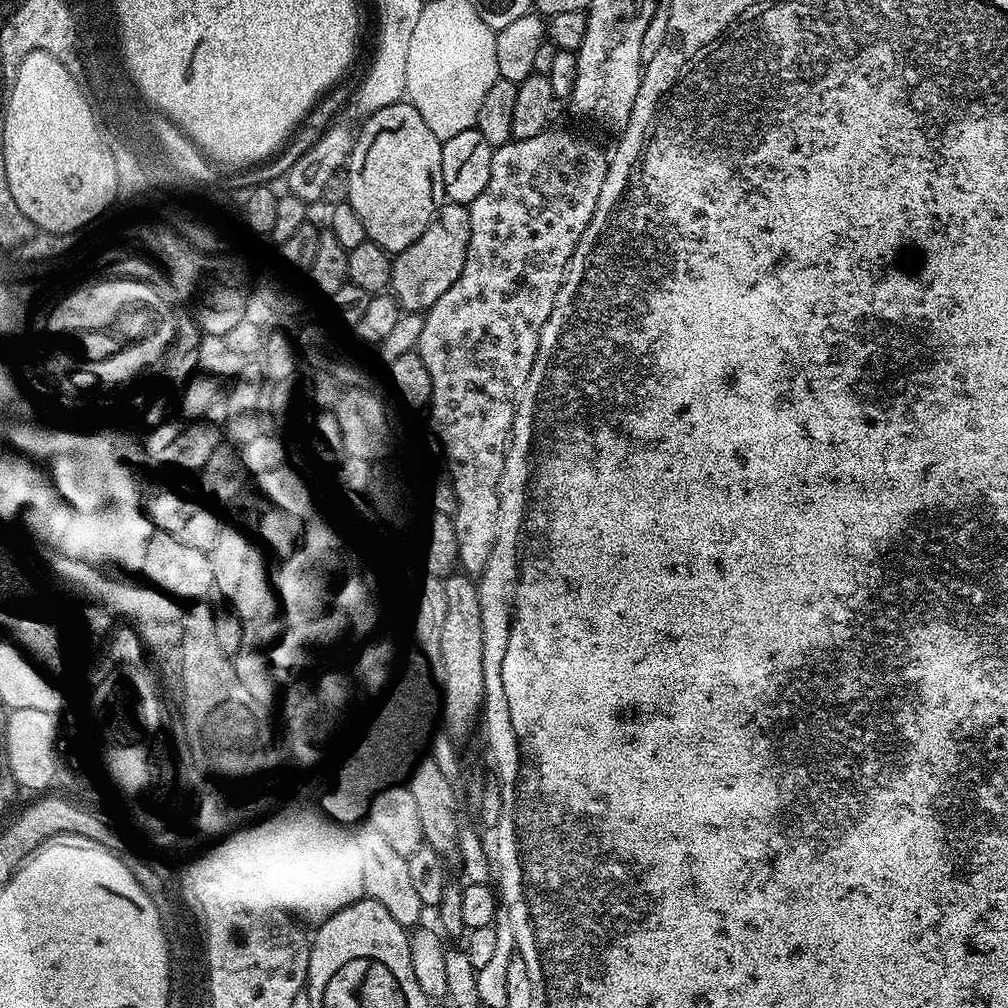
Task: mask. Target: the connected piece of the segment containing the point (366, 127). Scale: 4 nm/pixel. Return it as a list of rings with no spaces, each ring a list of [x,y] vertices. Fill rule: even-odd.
[[[410,102],[391,104],[378,110],[369,120],[364,121],[359,129],[360,137],[356,140],[356,148],[350,152],[350,168],[356,171],[352,180],[351,203],[355,205],[364,218],[366,232],[373,240],[379,240],[389,252],[399,254],[405,252],[430,226],[445,203],[444,174],[442,168],[442,141],[426,126],[426,118]]]

